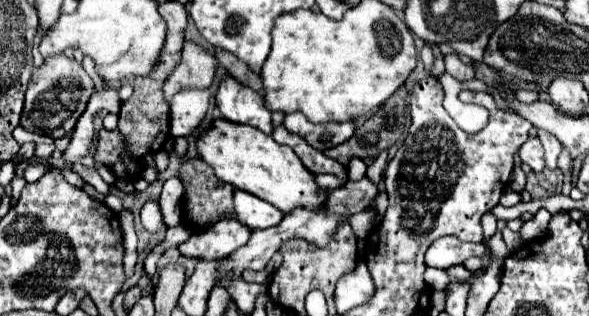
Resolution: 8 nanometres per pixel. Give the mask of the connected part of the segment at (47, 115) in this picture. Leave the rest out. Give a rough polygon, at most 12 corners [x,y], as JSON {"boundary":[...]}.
{"boundary":[[64,54],[36,68],[20,126],[62,138],[94,82]]}

